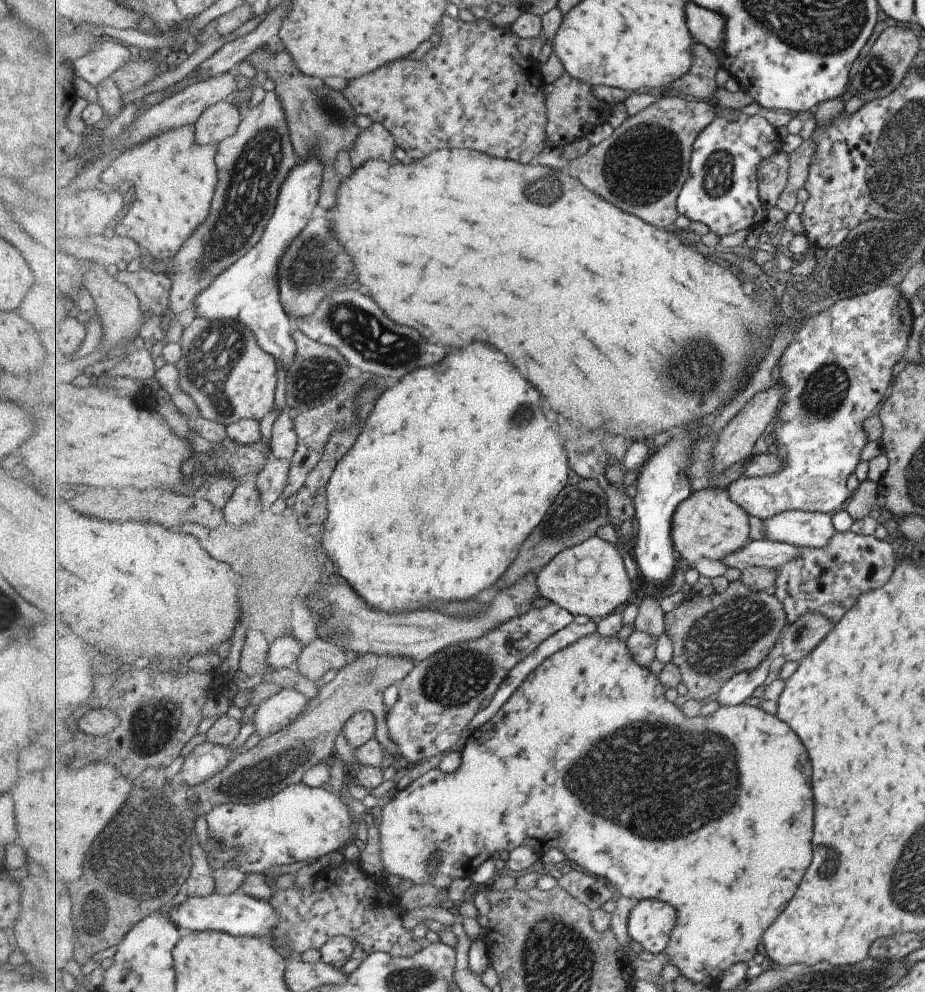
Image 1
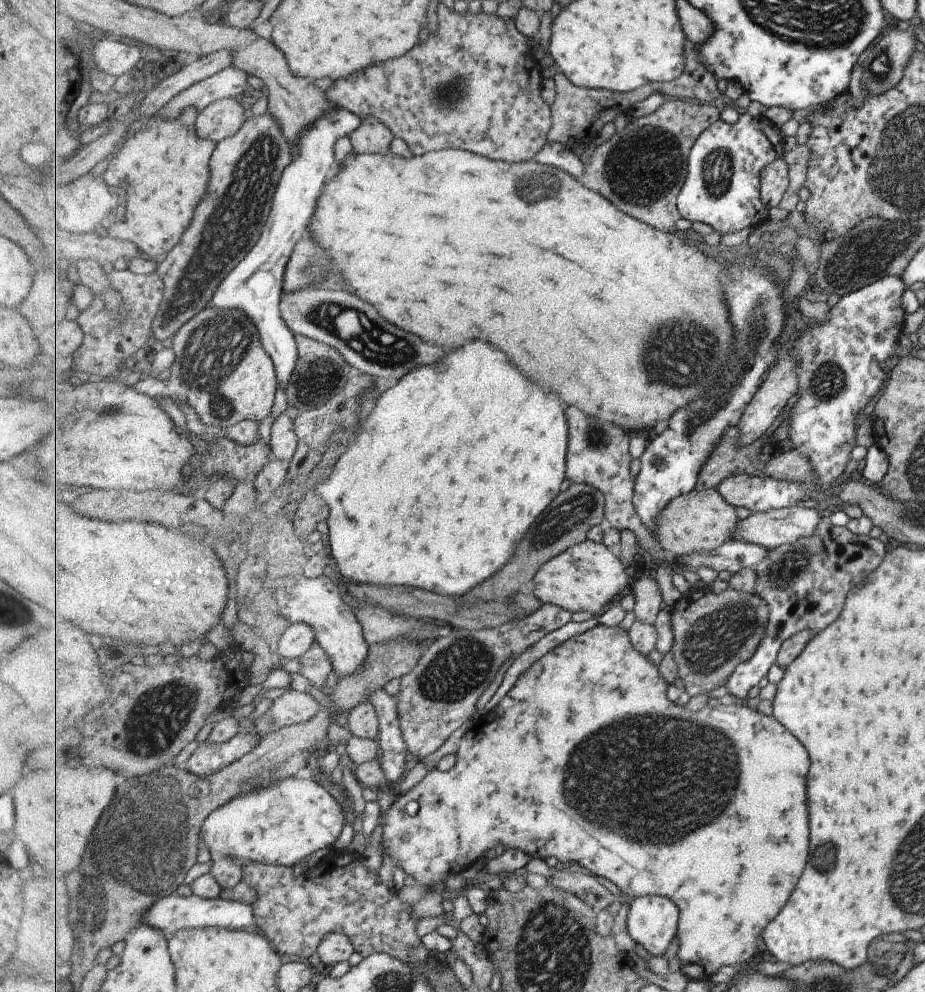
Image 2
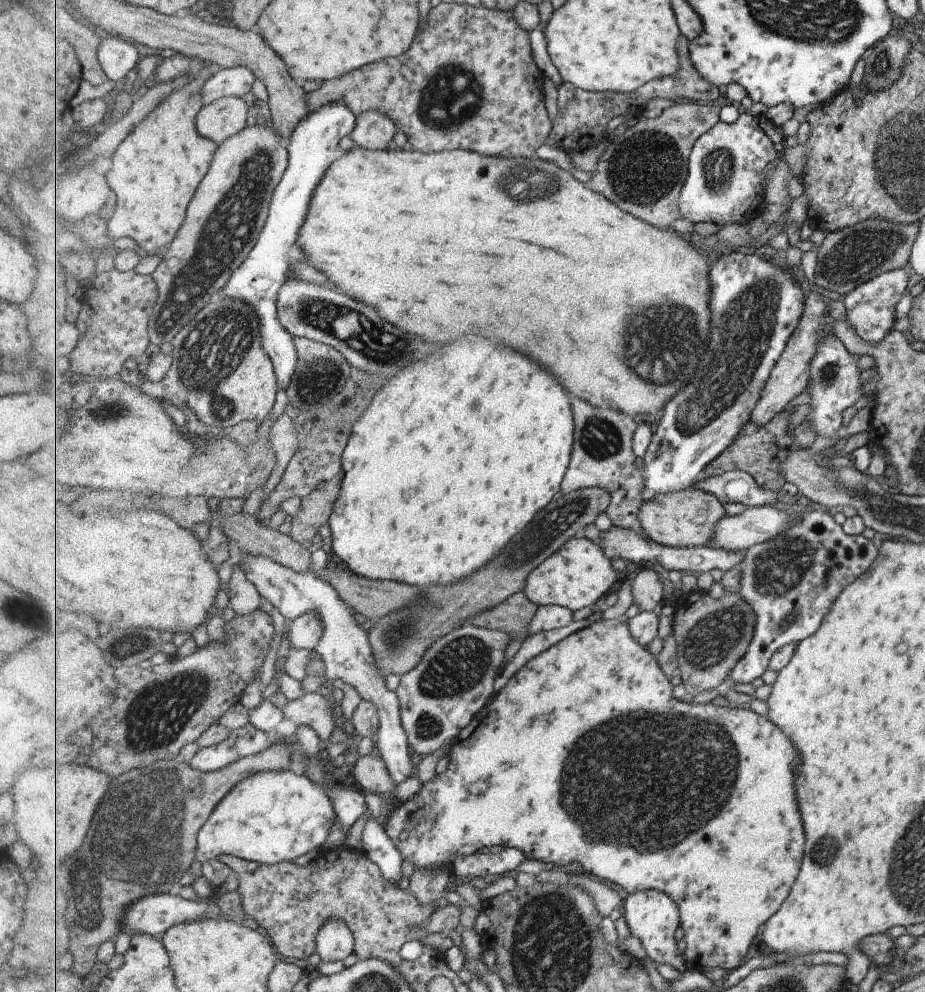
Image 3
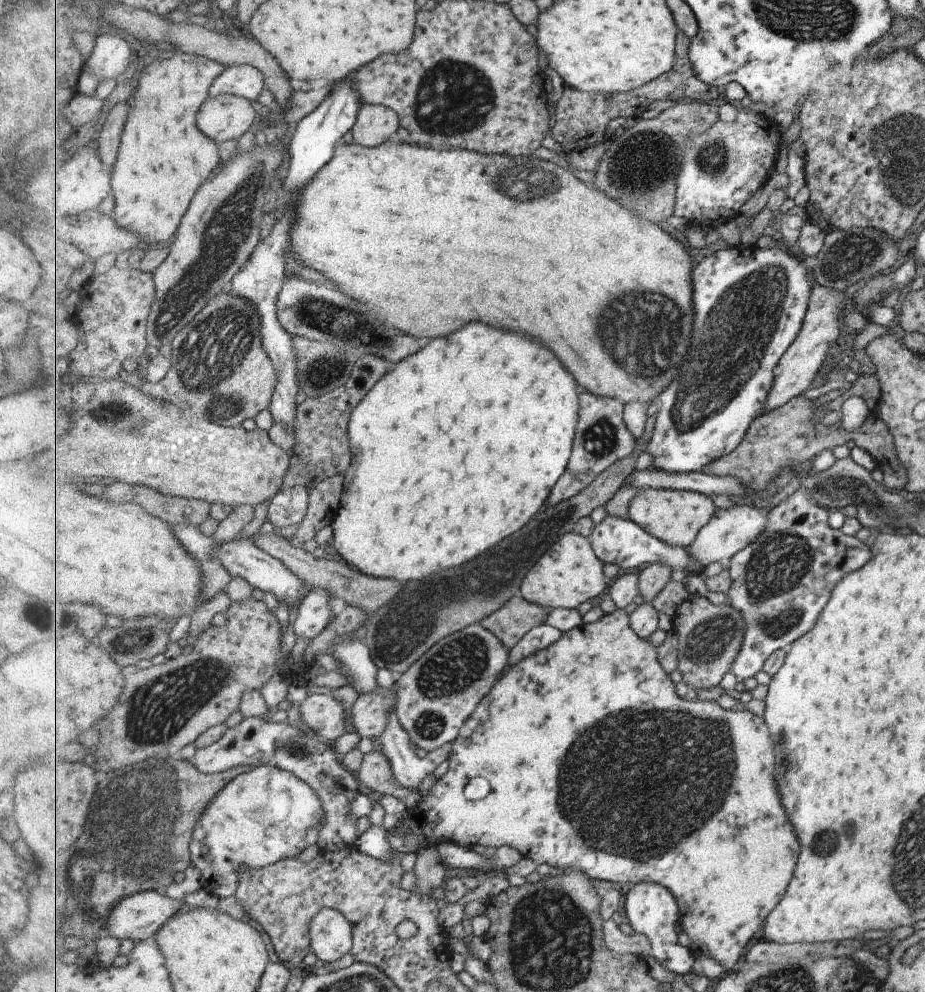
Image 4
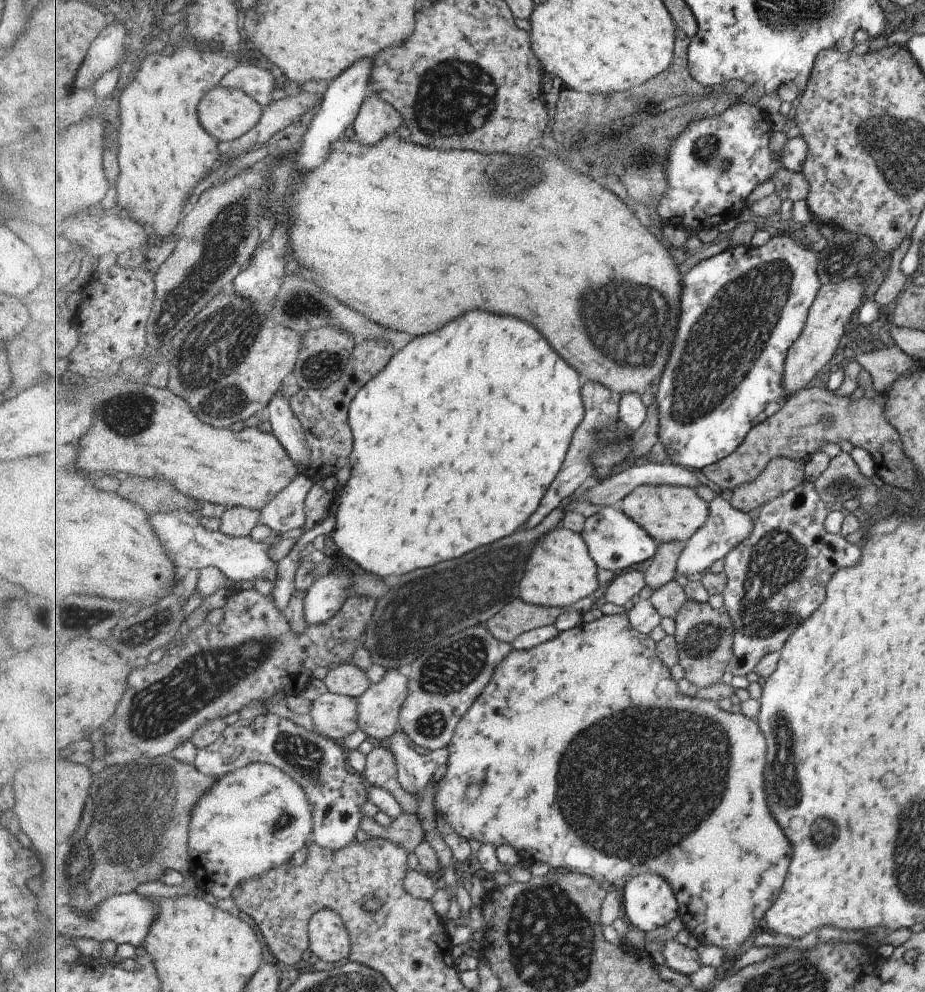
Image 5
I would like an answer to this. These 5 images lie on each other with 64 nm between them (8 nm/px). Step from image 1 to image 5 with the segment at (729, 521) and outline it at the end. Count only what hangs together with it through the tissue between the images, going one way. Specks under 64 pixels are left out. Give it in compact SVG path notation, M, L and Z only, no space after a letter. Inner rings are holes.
M639 486L620 507L624 514L645 528L658 543L687 544L709 520L709 502L699 498L689 486Z

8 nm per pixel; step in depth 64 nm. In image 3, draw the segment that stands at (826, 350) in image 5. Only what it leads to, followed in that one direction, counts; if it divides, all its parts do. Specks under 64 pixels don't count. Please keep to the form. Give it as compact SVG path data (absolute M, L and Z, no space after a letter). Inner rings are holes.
M811 290L800 326L797 328L796 333L793 334L787 348L785 348L780 362L773 366L772 374L769 376L769 386L765 386L765 390L763 390L755 410L751 414L750 423L755 424L757 428L767 426L777 414L781 414L789 406L791 400L795 400L799 394L807 391L807 386L811 382L811 364L813 364L813 352L815 352L815 346L817 346L817 338L828 329L828 326L825 326L822 321L823 316L825 316L824 307L823 293L818 295L817 292Z

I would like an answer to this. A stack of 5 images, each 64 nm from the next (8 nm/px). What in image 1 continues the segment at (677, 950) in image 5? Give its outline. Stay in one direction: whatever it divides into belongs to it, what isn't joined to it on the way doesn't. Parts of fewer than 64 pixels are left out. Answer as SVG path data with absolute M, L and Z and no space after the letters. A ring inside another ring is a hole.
M647 899L636 903L628 929L632 940L657 955L668 948L678 921L678 910L671 903Z

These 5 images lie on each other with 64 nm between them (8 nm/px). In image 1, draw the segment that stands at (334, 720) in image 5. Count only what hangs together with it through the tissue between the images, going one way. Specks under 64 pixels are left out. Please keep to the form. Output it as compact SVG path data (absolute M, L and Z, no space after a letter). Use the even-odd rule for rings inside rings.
M296 689L283 690L259 710L259 730L263 734L280 731L297 720L309 707L311 699Z

